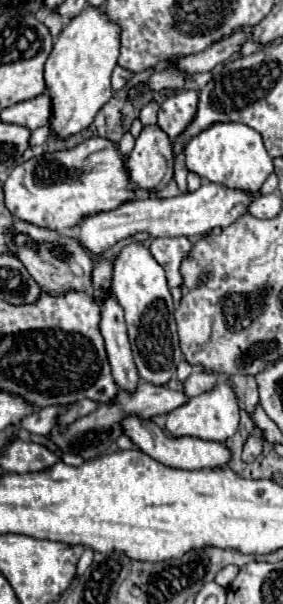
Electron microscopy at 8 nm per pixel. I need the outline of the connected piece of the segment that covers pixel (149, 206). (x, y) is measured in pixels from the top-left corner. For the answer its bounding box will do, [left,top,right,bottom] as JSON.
[79,182,253,256]

